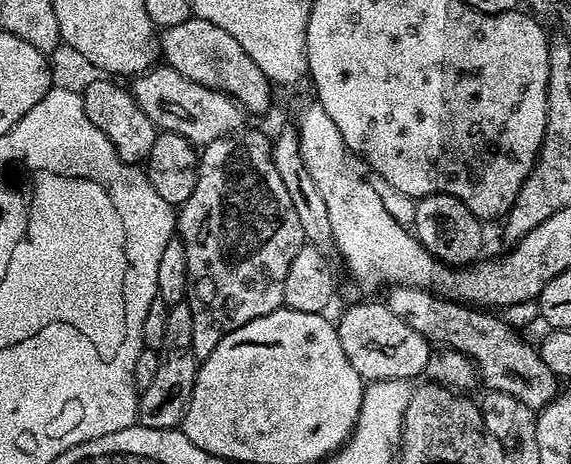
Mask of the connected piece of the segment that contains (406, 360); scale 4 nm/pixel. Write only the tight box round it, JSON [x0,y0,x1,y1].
[335,302,430,381]

